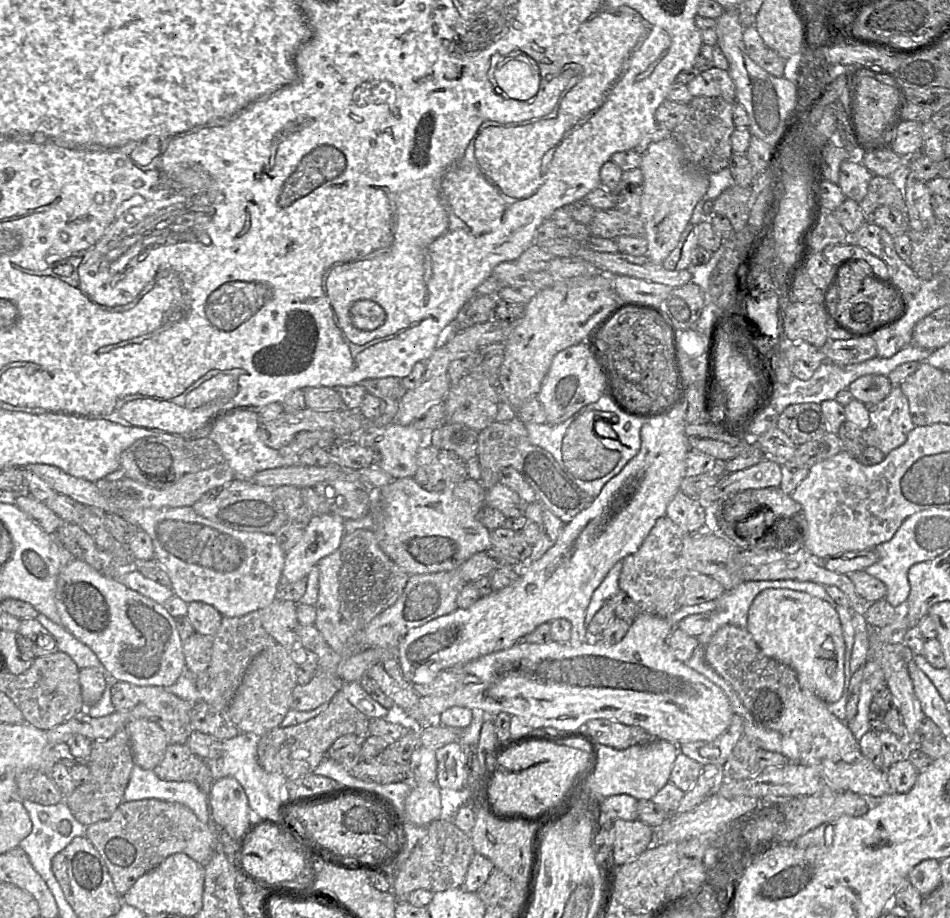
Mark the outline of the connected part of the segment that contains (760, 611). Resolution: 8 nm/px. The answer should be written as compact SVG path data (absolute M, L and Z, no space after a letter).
M766 589L752 602L746 629L761 651L791 667L800 686L827 704L841 699L845 687L845 641L837 610L805 592Z

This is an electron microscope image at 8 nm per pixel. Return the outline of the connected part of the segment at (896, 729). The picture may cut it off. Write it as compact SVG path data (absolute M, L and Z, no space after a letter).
M883 686L875 692L868 717L871 730L889 731L900 739L907 738L907 729L887 686Z

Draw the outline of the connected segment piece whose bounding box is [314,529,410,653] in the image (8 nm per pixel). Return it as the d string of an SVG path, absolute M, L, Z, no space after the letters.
M366 529L345 534L340 546L317 566L319 592L314 626L336 653L341 653L350 637L396 602L410 576L380 549L374 531Z

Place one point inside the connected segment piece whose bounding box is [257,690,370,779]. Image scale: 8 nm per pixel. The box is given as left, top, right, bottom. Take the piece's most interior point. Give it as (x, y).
(294, 751)

